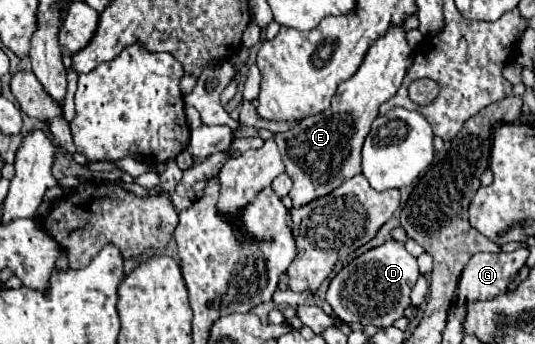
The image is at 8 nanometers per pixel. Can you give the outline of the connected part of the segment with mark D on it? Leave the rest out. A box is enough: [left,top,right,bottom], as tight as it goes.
[325,240,417,328]

